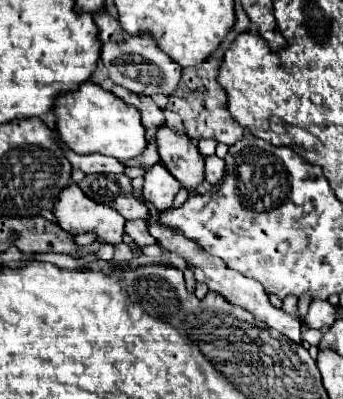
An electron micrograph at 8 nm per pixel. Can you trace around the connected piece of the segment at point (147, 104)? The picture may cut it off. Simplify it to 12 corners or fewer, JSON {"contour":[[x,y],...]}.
{"contour":[[114,85],[114,95],[134,105],[146,129],[164,125],[162,109],[152,97],[130,93]]}

